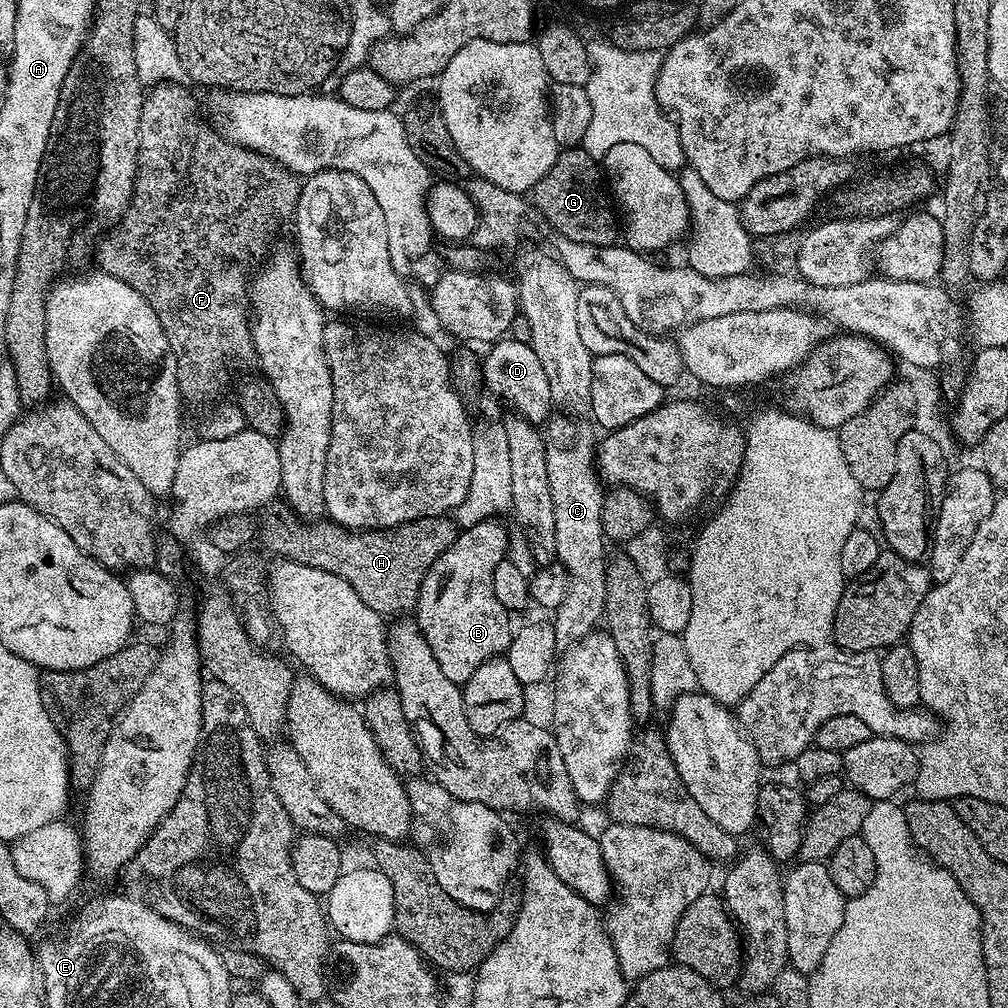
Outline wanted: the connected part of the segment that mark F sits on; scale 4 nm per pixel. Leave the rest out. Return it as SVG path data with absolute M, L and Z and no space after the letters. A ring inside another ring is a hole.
M160 83L158 85L149 87L147 91L144 93L144 101L142 102L142 114L140 115L140 121L138 122L138 154L136 155L136 181L132 186L132 197L128 202L128 208L124 212L124 215L120 218L120 223L115 225L107 234L99 237L98 247L94 252L94 260L96 256L96 260L98 263L99 271L105 272L106 274L110 274L114 278L118 278L122 282L126 284L126 286L130 286L134 290L138 292L146 300L149 306L154 310L154 314L158 318L158 322L162 326L162 330L164 331L164 336L168 340L168 348L172 351L172 359L176 363L176 384L180 388L180 395L183 397L185 401L188 400L192 404L200 404L203 400L212 400L216 395L219 394L220 391L223 390L224 387L228 384L228 379L232 376L232 371L235 370L239 364L244 364L247 360L251 361L253 359L254 353L252 351L252 326L250 323L250 301L248 299L248 290L250 287L250 273L253 271L252 263L255 262L259 256L267 257L269 255L268 247L272 244L272 239L276 236L276 231L280 228L280 223L283 220L291 221L296 214L296 203L298 202L298 198L300 197L300 186L301 181L298 179L296 173L289 170L289 168L283 168L281 164L278 162L274 162L270 158L266 158L262 154L258 154L254 150L250 150L249 148L244 148L240 144L235 144L232 140L224 139L223 135L211 123L207 124L206 121L200 120L200 116L196 113L196 104L192 101L192 96L187 92L186 89L183 88L183 83Z

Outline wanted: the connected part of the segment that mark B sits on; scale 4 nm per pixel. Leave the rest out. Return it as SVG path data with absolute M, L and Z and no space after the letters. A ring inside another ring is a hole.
M496 518L480 521L457 535L454 546L442 553L434 566L430 566L414 609L415 622L426 638L442 674L446 674L450 682L461 686L468 681L470 674L474 674L474 670L478 670L478 666L482 666L482 662L495 660L501 654L507 653L508 644L512 641L514 624L508 621L509 609L504 608L498 598L494 598L492 585L494 566L498 566L498 562L507 557L510 537L509 530L504 529L498 521L500 520Z

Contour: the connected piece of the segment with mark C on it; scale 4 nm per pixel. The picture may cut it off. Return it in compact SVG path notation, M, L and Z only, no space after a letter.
M568 414L553 415L551 419L547 421L546 427L543 429L542 435L544 437L544 449L546 450L546 474L550 478L550 498L554 502L554 550L556 551L556 560L564 567L566 574L568 575L568 589L566 590L566 598L562 598L562 602L554 609L554 618L551 617L550 623L554 634L556 635L557 645L561 649L567 650L576 644L582 638L591 633L597 625L601 623L604 614L604 603L606 602L606 555L604 556L604 544L606 545L606 537L602 530L602 502L604 501L604 494L606 491L605 485L602 483L600 474L596 470L596 449L598 447L597 437L592 437L592 432L583 424L583 419L573 418Z

